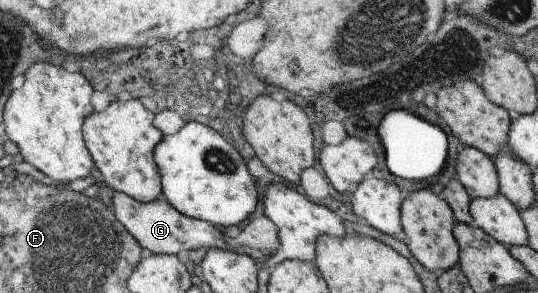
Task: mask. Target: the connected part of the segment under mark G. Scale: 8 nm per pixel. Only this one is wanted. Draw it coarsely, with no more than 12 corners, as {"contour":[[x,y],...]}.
{"contour":[[112,192],[111,205],[144,252],[226,249],[216,228],[167,201]]}

